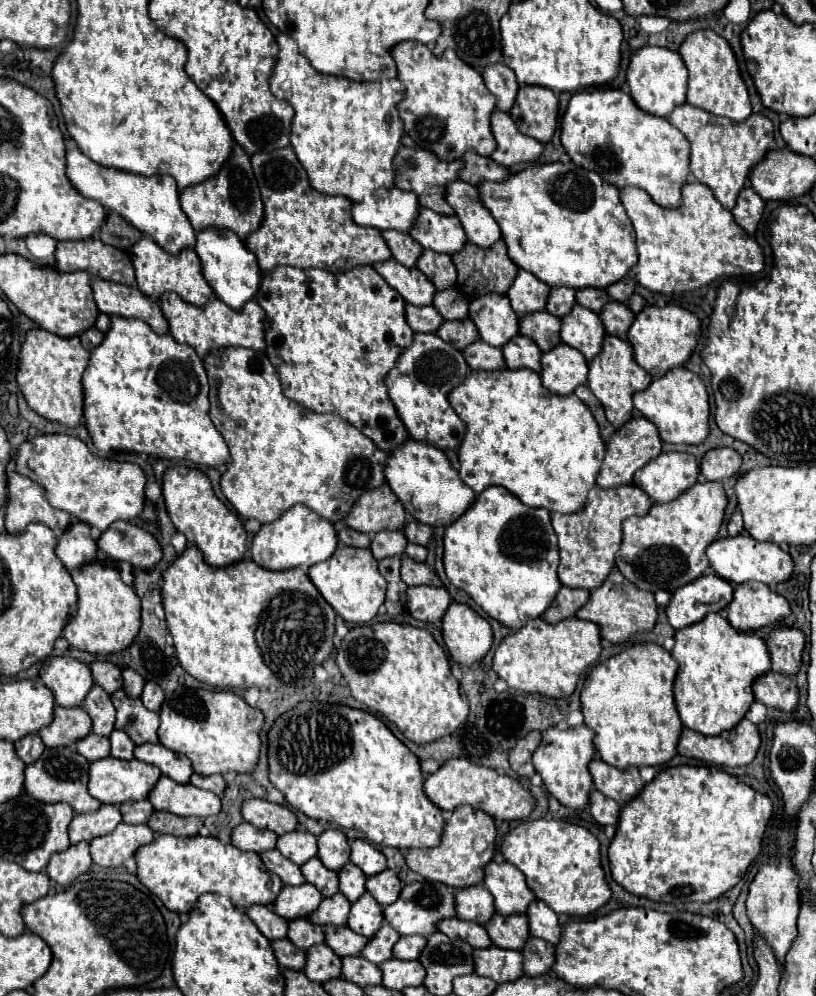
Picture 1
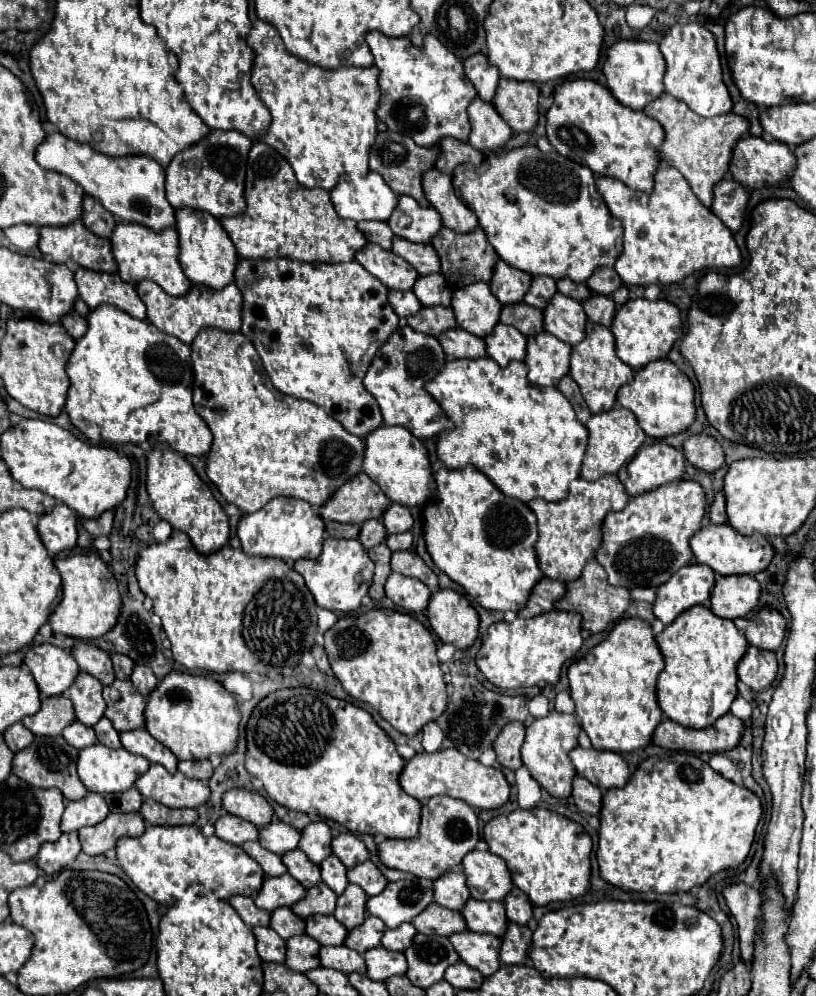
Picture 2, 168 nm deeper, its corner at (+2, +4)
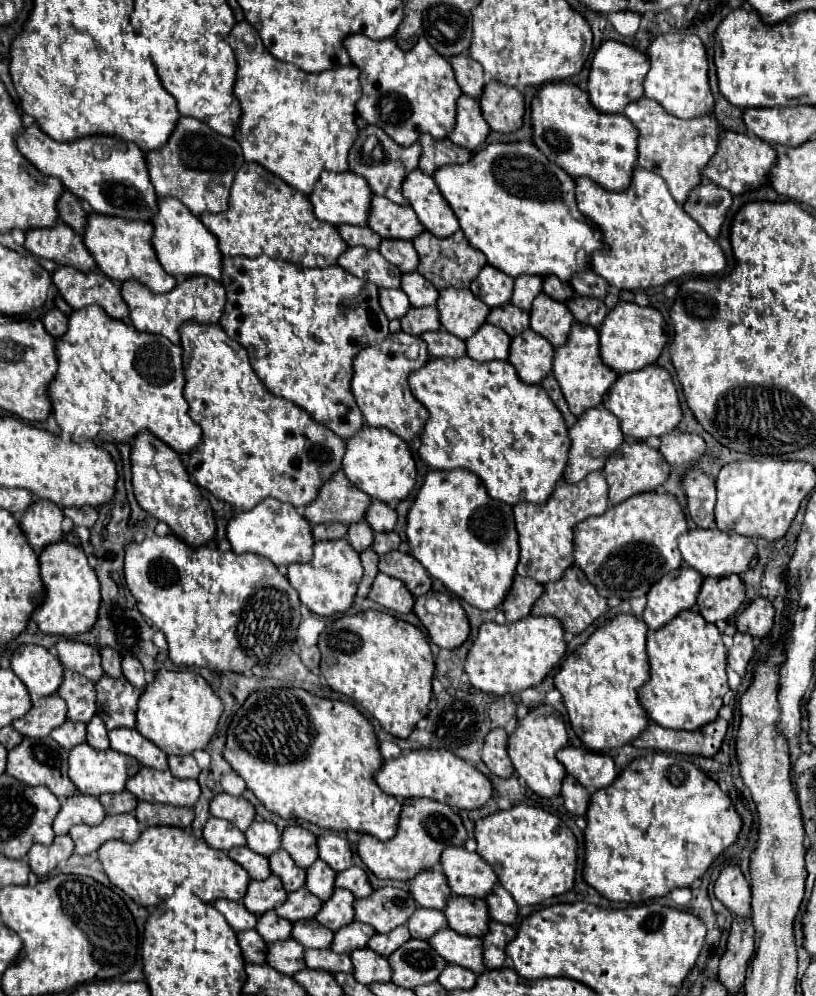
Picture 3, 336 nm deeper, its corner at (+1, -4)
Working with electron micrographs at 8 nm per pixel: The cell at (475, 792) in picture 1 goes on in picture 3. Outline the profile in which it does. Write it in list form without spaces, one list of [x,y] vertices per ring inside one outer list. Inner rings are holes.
[[[442,748],[404,752],[394,760],[384,760],[380,772],[376,774],[376,782],[382,790],[386,790],[386,794],[392,794],[398,800],[430,798],[448,804],[452,810],[476,810],[494,796],[494,786],[488,776],[484,776],[476,766]]]

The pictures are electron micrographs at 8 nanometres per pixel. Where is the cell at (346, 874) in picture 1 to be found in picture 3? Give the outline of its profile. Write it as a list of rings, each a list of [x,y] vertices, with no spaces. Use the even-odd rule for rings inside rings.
[[[316,860],[308,870],[306,870],[306,888],[316,894],[322,902],[326,902],[326,898],[330,898],[330,894],[334,894],[334,878],[336,872],[330,870],[330,866],[326,866],[326,862]]]

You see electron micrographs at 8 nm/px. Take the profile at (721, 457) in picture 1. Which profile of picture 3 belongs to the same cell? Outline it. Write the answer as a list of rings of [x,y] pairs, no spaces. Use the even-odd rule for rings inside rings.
[[[672,432],[660,440],[660,452],[670,466],[696,466],[706,454],[706,442],[698,434]]]

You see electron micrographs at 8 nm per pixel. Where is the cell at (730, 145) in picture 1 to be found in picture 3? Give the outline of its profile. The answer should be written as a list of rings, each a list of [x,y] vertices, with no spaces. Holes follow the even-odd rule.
[[[640,98],[638,102],[626,106],[624,116],[628,116],[640,132],[638,166],[662,176],[674,200],[684,204],[686,196],[690,196],[690,190],[694,190],[694,186],[700,184],[704,166],[708,166],[710,158],[716,154],[720,134],[724,132],[718,126],[716,118],[714,116],[694,118],[694,120],[674,118],[672,114],[666,114],[662,104],[650,98]]]

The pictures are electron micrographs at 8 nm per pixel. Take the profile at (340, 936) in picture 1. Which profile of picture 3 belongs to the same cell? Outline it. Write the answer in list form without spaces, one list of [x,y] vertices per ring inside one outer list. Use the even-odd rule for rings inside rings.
[[[310,918],[310,920],[294,922],[292,938],[296,942],[300,942],[304,948],[330,948],[330,944],[334,940],[334,932],[326,930],[326,926],[322,926],[314,918]]]

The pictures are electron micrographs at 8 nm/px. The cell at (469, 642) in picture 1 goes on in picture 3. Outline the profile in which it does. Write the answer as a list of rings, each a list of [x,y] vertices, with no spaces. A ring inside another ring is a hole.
[[[424,594],[416,598],[414,612],[426,626],[430,640],[444,650],[462,646],[470,636],[470,622],[466,612],[450,594]]]

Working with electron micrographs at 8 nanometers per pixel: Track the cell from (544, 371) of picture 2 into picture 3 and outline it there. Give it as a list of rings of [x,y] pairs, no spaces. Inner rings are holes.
[[[526,330],[512,338],[508,360],[514,364],[522,382],[542,384],[552,370],[554,348],[546,342],[546,338],[534,334],[534,330]]]

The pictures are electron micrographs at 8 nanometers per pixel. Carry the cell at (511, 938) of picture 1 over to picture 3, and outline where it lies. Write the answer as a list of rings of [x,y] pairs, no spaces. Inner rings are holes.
[[[452,896],[444,910],[446,920],[452,930],[466,936],[482,936],[486,934],[486,926],[490,926],[490,914],[486,900]]]

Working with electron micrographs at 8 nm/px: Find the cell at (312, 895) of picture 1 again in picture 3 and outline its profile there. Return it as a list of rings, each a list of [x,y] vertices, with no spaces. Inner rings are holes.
[[[270,876],[266,880],[252,880],[248,886],[248,892],[244,896],[244,906],[254,914],[264,914],[268,910],[274,910],[280,906],[280,902],[286,902],[286,890],[282,882],[278,882],[276,876]]]

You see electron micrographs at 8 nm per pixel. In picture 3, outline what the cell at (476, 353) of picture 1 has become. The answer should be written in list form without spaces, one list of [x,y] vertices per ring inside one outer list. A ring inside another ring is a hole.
[[[426,332],[422,340],[428,344],[428,352],[432,358],[462,358],[466,356],[466,342],[452,336],[450,332]]]

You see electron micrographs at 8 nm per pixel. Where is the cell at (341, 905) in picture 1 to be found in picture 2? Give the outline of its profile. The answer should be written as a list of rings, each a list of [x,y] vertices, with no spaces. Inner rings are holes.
[[[317,882],[315,886],[307,888],[305,896],[299,902],[295,902],[291,910],[299,918],[307,918],[313,914],[331,914],[335,902],[337,902],[337,894],[333,894],[333,890],[329,890],[325,884]]]

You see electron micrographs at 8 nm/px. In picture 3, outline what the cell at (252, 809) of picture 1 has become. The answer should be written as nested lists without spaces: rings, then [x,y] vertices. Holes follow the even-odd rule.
[[[218,794],[212,802],[210,802],[210,814],[216,818],[224,818],[230,820],[232,824],[236,824],[242,832],[246,828],[250,828],[250,822],[256,820],[256,808],[242,796],[232,796],[232,794]]]

